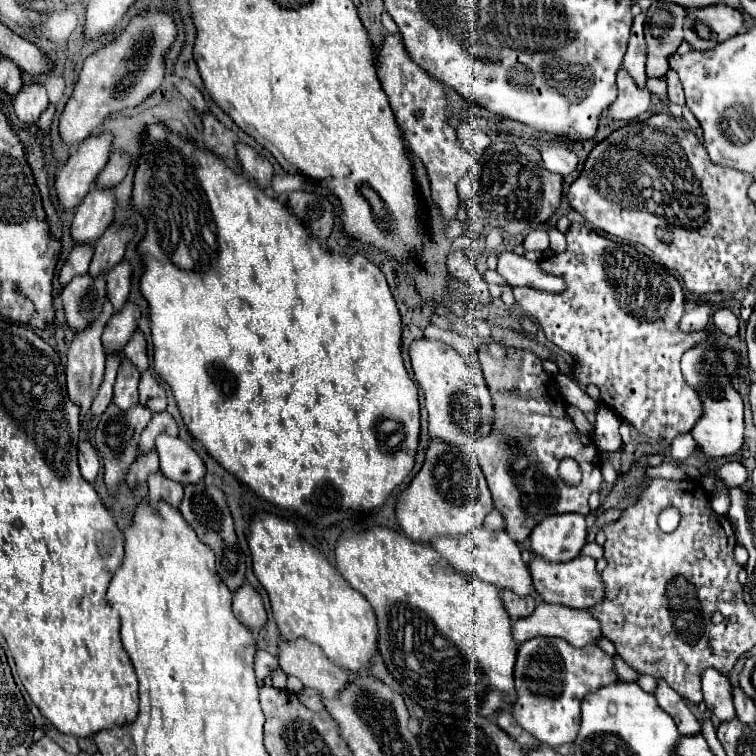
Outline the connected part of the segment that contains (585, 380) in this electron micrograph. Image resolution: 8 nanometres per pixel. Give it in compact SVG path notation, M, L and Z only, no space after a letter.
M572 224L572 228L566 234L566 240L568 240L566 252L548 256L540 264L548 274L564 278L568 288L560 294L548 294L532 288L514 288L520 312L532 318L532 322L536 322L544 330L550 342L554 342L558 348L562 348L574 358L572 366L574 380L586 386L588 384L598 386L604 406L612 408L620 418L624 418L646 438L656 442L664 440L670 446L678 434L690 432L698 418L702 416L700 396L698 392L694 392L690 384L686 384L680 370L680 358L684 352L692 348L692 344L700 344L700 340L708 340L708 336L712 336L712 344L720 348L720 360L728 368L728 376L732 378L738 374L740 366L736 350L726 342L714 338L714 334L708 330L690 334L680 332L678 322L684 314L684 290L680 282L668 272L668 268L654 262L648 254L638 252L628 244L612 242L596 234L594 230L586 228L584 224Z

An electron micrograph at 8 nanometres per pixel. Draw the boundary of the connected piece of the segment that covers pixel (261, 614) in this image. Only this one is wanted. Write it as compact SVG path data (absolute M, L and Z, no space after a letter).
M244 582L234 592L232 610L234 610L236 618L242 624L248 624L248 628L252 628L254 632L266 624L266 608L264 608L264 602L262 602L260 594L248 582Z

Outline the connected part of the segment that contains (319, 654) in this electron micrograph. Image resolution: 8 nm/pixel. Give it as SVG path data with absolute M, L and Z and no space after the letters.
M304 638L280 642L280 668L302 680L306 688L318 690L324 698L336 698L348 686L348 672L332 664L324 652Z

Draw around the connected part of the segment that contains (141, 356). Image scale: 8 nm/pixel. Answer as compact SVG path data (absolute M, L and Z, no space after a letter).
M136 330L136 332L132 334L132 338L130 338L130 342L126 344L126 348L122 350L122 354L124 354L128 360L132 360L132 364L134 364L140 372L144 372L144 370L148 368L146 338L144 338L144 334L142 334L140 330Z

